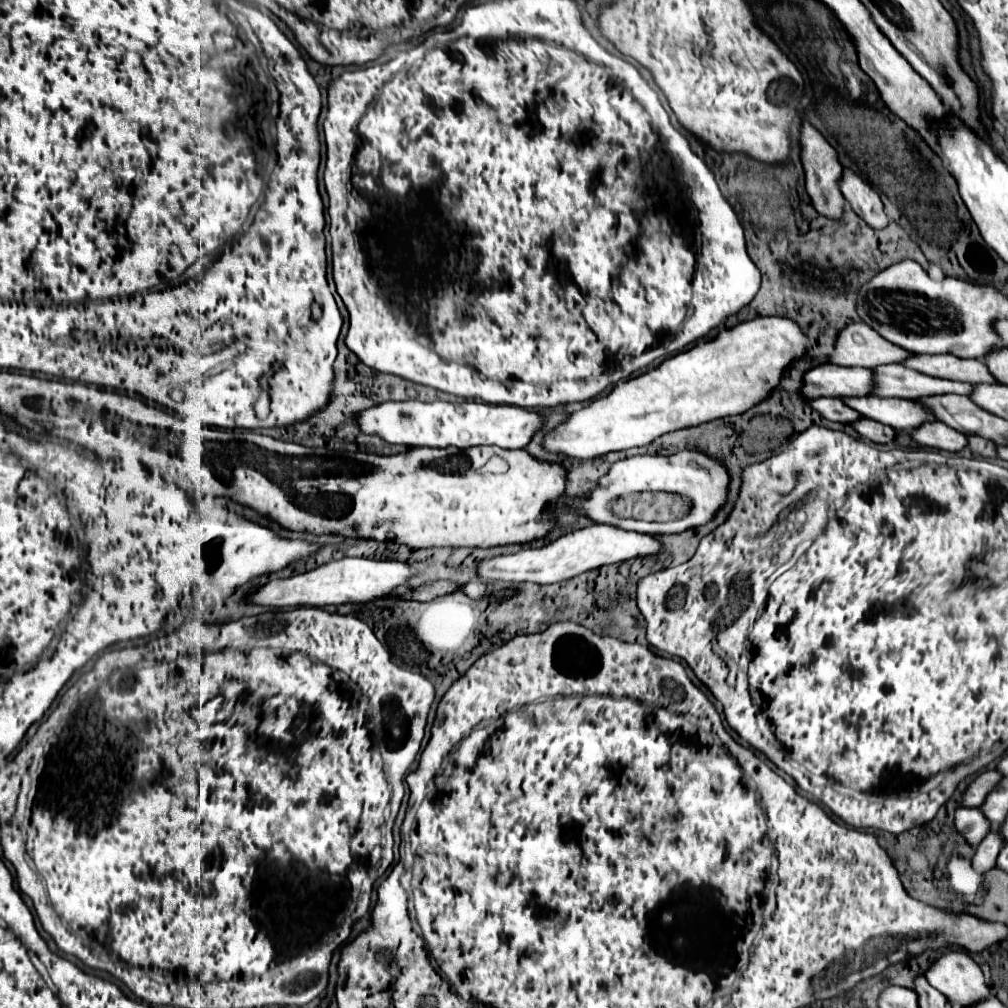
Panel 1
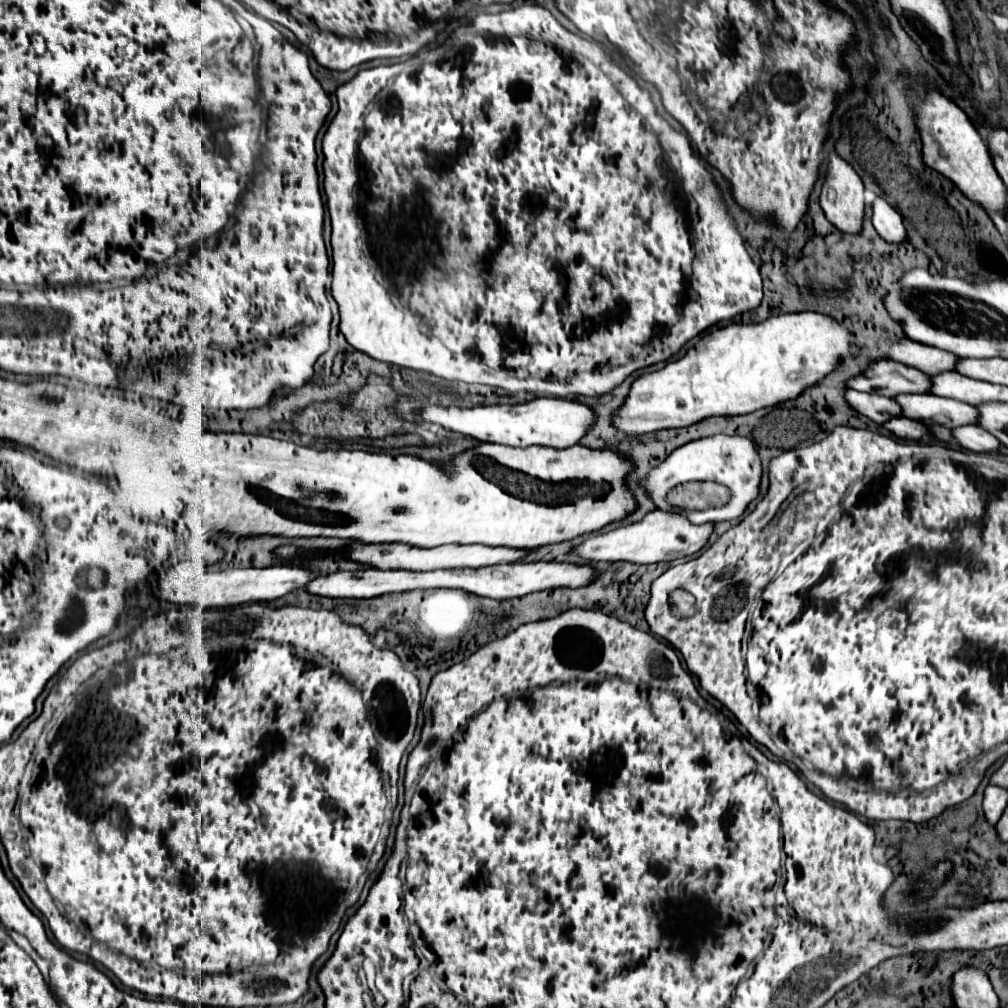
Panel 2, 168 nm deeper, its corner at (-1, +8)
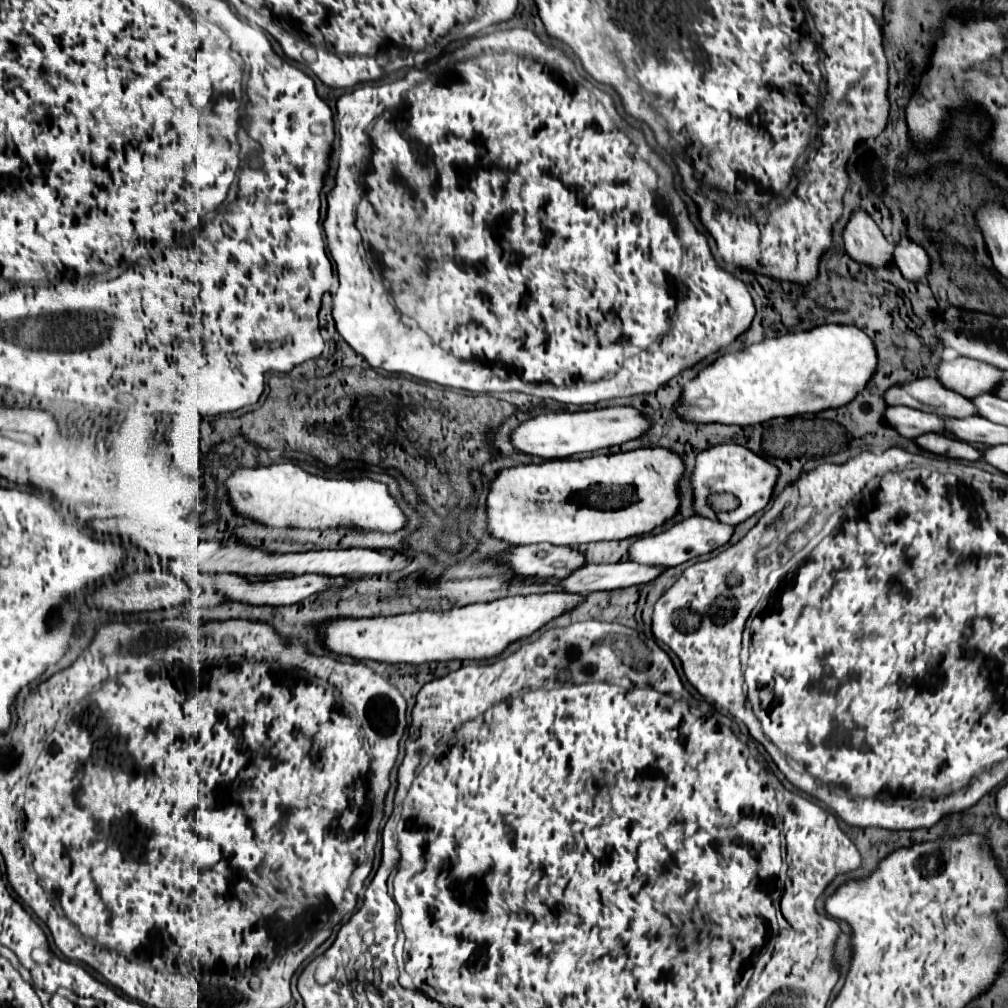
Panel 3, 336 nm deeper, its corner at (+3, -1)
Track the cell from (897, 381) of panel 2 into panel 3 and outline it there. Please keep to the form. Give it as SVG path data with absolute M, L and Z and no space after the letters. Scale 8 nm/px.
M922 378L902 386L894 386L884 394L888 406L912 406L922 412L938 414L942 418L970 418L978 414L972 400L944 388L938 380Z

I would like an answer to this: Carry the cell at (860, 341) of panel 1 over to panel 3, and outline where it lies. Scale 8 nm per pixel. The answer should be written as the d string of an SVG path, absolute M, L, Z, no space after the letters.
M956 358L956 360L942 360L936 372L936 378L966 398L976 398L980 394L994 394L996 386L1004 380L1004 370L994 368L982 360L974 358Z

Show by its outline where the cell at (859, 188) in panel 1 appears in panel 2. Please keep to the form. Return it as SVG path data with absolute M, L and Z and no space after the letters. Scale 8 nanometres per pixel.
M874 197L872 201L872 225L878 231L878 235L890 243L908 239L900 213L894 211L882 197Z

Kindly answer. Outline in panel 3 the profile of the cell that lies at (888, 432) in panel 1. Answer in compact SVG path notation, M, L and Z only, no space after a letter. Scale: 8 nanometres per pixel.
M924 434L924 436L916 438L916 442L918 442L924 450L930 450L930 452L940 454L940 456L946 456L946 458L970 460L970 462L982 460L982 450L980 450L980 448L974 448L972 444L962 442L962 440L948 438L948 436L944 436L944 434Z

